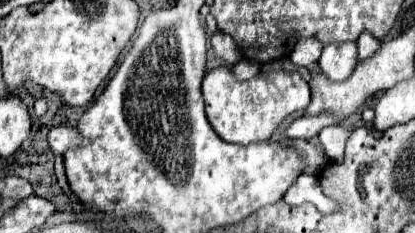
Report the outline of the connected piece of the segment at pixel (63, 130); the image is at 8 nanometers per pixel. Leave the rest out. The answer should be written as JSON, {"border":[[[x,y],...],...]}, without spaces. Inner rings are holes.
{"border":[[[57,125],[57,127],[51,127],[51,131],[49,131],[49,145],[55,155],[65,155],[65,151],[69,151],[69,147],[81,145],[79,137],[81,137],[81,133],[75,127]]]}

